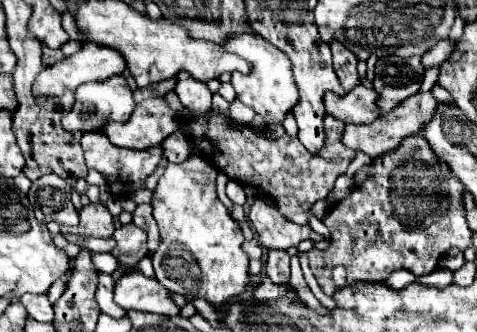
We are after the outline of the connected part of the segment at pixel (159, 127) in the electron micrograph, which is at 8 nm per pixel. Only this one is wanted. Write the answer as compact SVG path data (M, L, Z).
M149 98L149 116L131 114L127 122L107 122L105 136L119 148L145 150L161 144L179 128L177 114L163 98Z

